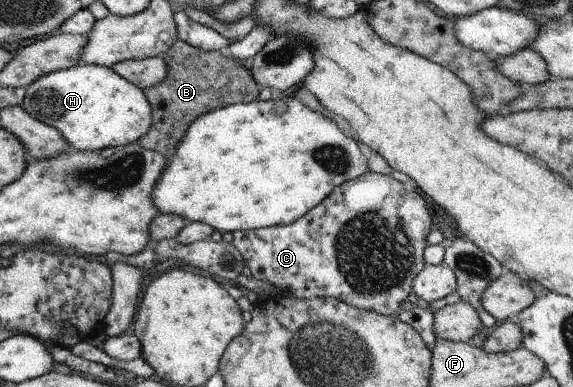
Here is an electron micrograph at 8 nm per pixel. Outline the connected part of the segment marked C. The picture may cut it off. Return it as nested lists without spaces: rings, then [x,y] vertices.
[[[368,172],[357,179],[346,181],[344,184],[337,186],[318,206],[312,210],[304,213],[298,220],[295,220],[289,225],[278,225],[270,228],[259,228],[250,230],[241,230],[233,232],[234,246],[240,251],[240,254],[245,262],[245,265],[250,268],[252,277],[258,280],[268,280],[274,286],[290,291],[298,299],[317,299],[320,297],[334,297],[338,300],[344,301],[349,305],[366,309],[369,311],[376,311],[386,316],[394,316],[399,312],[400,304],[404,302],[410,293],[413,292],[413,282],[417,278],[419,272],[426,266],[423,257],[423,252],[428,246],[426,237],[431,231],[432,218],[428,213],[428,206],[426,200],[414,190],[406,190],[402,183],[394,177],[383,175],[381,173]]]

